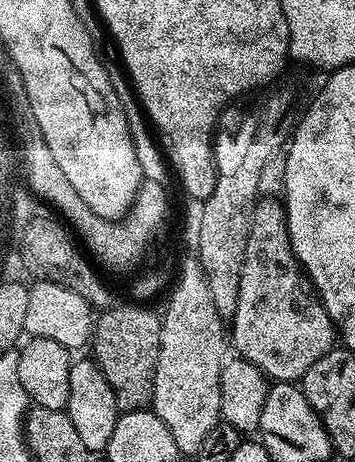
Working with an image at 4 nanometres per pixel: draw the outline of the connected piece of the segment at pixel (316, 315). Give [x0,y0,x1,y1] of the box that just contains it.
[231,197,335,381]

